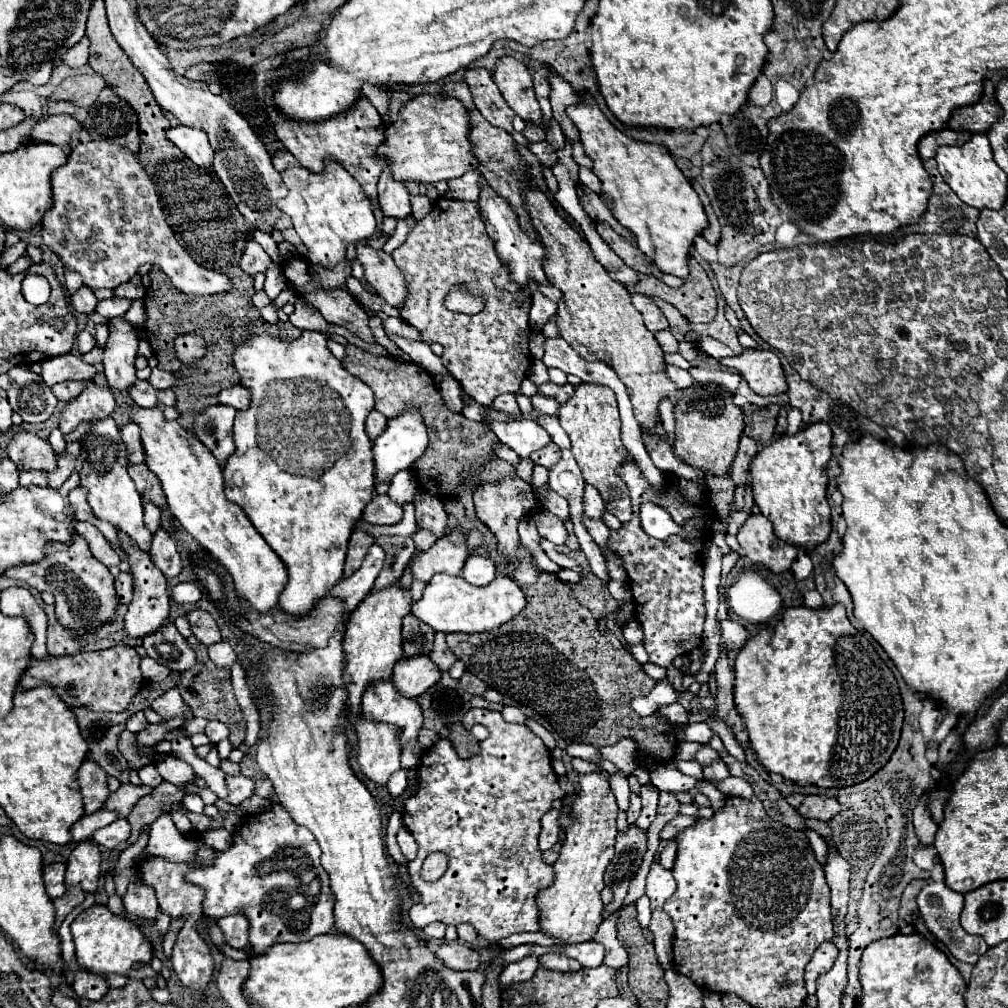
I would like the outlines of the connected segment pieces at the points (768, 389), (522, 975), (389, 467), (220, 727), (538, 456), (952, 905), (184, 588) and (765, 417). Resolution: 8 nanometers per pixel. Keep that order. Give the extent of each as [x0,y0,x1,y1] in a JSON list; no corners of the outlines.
[[719,348,787,396],[497,956,539,988],[373,408,427,484],[205,720,229,744],[531,442,561,470],[917,884,989,964],[173,582,203,604],[743,404,779,444]]

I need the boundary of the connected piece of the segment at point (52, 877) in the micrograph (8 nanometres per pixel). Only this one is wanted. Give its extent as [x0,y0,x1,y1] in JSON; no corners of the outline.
[43,864,65,898]

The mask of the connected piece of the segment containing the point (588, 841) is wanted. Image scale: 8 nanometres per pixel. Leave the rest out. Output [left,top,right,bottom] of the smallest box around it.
[535,772,617,942]

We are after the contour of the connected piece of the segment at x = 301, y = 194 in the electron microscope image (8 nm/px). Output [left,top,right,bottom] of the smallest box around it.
[279,162,377,270]

